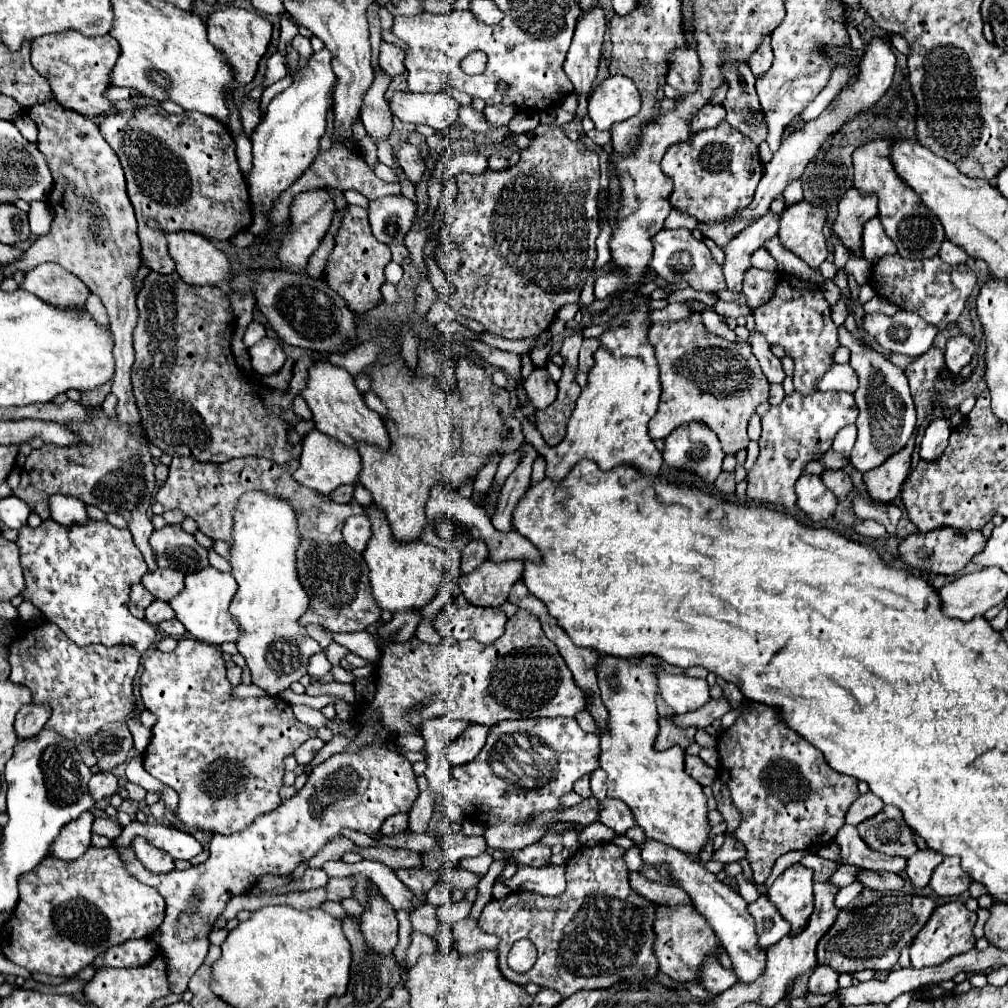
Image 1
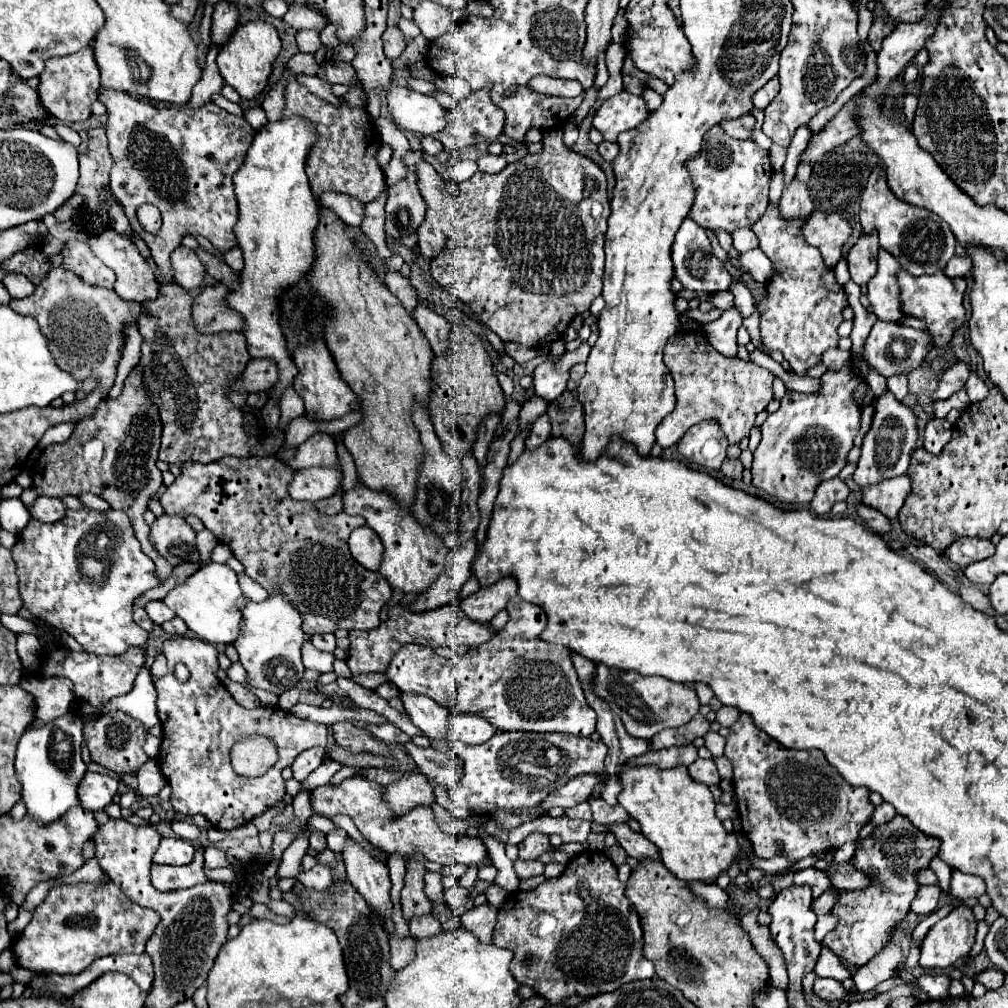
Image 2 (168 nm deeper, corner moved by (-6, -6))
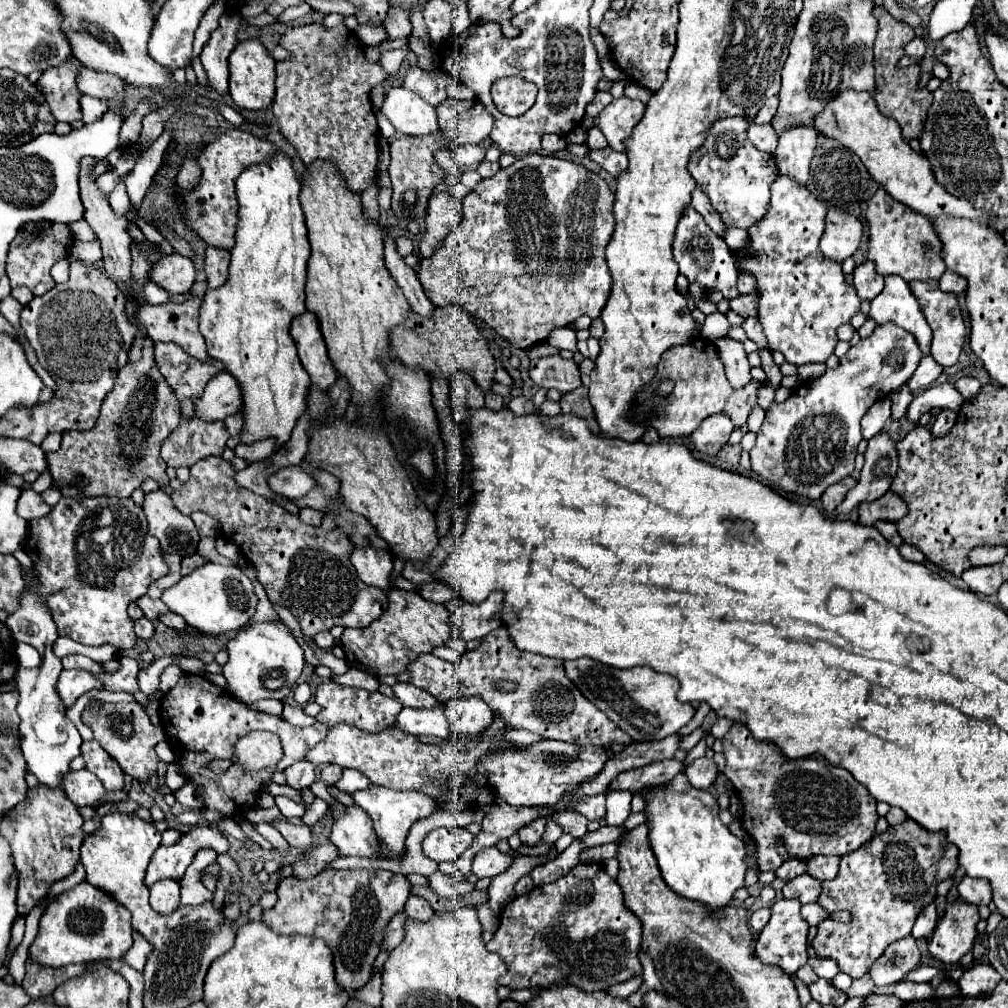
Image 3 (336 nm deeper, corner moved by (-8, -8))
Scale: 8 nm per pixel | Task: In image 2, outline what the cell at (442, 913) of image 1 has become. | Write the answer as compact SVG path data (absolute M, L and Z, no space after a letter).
M461 885L453 887L453 889L447 889L445 891L445 899L447 899L447 905L449 909L461 917L465 911L469 911L473 907L473 895L471 895L471 889L465 889Z

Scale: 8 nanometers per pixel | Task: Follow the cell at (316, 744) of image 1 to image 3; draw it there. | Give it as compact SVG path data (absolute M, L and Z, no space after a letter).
M305 759L297 761L289 769L285 769L285 777L287 777L287 783L295 789L309 787L315 781L315 765Z

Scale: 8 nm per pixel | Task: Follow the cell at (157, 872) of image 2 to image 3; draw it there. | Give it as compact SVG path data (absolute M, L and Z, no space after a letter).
M157 881L149 887L149 903L159 913L171 913L179 905L181 881Z

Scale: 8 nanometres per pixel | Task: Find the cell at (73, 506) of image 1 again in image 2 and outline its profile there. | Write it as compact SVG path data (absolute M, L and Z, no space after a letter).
M37 497L27 511L31 513L33 519L45 521L45 523L55 523L59 519L63 519L65 515L65 505L61 503L61 499L47 499L47 497Z

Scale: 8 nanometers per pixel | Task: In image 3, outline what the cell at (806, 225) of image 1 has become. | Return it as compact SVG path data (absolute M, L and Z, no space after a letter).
M829 211L819 249L827 259L843 263L857 251L861 235L863 225L855 215L845 211Z

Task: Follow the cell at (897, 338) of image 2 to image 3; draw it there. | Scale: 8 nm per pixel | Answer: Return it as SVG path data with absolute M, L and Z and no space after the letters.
M877 325L871 337L861 339L841 357L837 369L827 369L819 379L801 383L785 403L771 405L757 433L757 443L749 451L751 469L775 487L781 487L785 493L817 501L829 485L851 475L855 467L857 445L863 439L859 431L859 421L863 419L867 409L877 399L887 397L891 391L907 383L915 373L921 357L923 355L921 349L917 349L917 339L911 333L905 333L905 329L897 325Z

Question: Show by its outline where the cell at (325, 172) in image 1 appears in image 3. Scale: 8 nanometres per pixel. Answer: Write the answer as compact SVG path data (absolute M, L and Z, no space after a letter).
M313 23L313 25L303 25L303 27L297 27L297 29L291 29L287 31L283 37L281 37L281 45L291 51L291 59L289 61L283 61L283 63L277 63L277 79L275 79L275 85L277 85L277 95L275 95L275 103L273 103L273 115L275 115L275 121L279 125L279 131L283 133L283 137L295 147L299 159L305 163L305 167L309 167L313 161L329 161L335 169L337 169L337 175L341 175L341 179L347 183L347 187L353 191L353 193L361 193L365 191L369 185L373 185L375 177L377 177L377 157L379 157L379 127L377 127L377 117L373 113L373 105L371 105L371 99L369 99L369 91L381 83L387 73L379 67L379 65L369 65L365 61L365 53L363 53L363 45L359 43L359 39L355 37L353 31L345 29L343 25L337 25L333 29L325 29L321 27L319 23Z

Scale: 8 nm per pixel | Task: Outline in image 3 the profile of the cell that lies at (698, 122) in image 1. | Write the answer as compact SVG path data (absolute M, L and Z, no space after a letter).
M749 123L749 129L747 129L747 135L751 139L751 143L761 149L761 151L769 151L769 153L775 153L777 149L777 139L775 139L775 133L771 129L771 125L757 125L757 123Z

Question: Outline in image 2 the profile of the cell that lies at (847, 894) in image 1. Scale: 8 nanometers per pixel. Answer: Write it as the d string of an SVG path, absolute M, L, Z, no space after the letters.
M829 913L818 916L814 932L816 941L821 943L825 935L829 933L829 931L832 931L836 927L837 923L838 917Z

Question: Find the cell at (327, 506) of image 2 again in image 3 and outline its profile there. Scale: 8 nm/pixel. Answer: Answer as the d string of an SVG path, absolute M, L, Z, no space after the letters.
M305 507L305 509L299 511L299 519L305 521L307 525L315 525L315 527L319 527L321 521L323 521L323 517L325 517L325 515L323 515L321 511L317 511L317 509L309 509L309 507Z

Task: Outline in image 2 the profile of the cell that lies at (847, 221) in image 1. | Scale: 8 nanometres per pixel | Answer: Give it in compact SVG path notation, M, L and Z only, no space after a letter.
M863 235L859 243L849 251L849 273L851 279L857 285L865 285L869 279L877 273L877 253L879 253L879 241L875 235Z

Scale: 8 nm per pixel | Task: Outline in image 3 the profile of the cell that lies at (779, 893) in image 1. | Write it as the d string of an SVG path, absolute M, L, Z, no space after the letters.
M797 899L775 901L771 905L771 919L759 933L759 941L757 941L757 955L761 957L761 961L769 965L779 965L788 975L794 975L801 965L807 963L809 923L801 917L799 909L801 909L801 901Z

